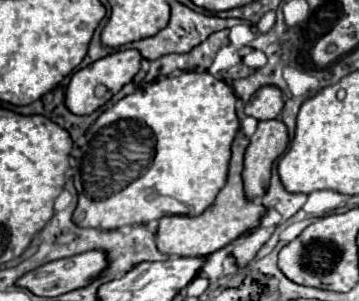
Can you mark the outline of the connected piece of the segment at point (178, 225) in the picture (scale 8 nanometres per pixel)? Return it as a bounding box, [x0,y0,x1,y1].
[156,131,264,257]

